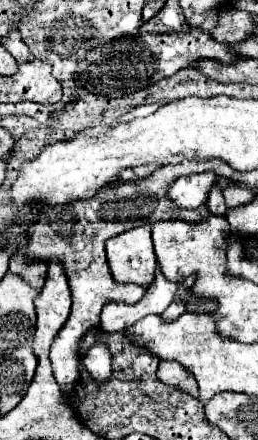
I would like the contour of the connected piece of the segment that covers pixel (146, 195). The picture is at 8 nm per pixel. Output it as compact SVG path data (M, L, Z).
M184 159L178 165L162 165L148 179L142 179L138 183L106 185L92 199L78 199L72 205L68 203L62 207L52 207L52 209L40 211L40 219L34 223L30 241L26 245L26 257L30 261L42 261L42 263L52 263L54 259L58 259L60 265L64 267L64 273L68 277L68 285L72 291L70 317L68 317L66 325L60 329L60 333L56 335L52 349L50 349L54 377L60 387L72 387L78 381L78 377L80 377L80 369L78 369L80 343L88 331L92 331L94 327L100 327L100 313L102 313L104 305L108 305L108 303L134 305L140 301L140 297L146 291L138 285L114 283L108 263L106 263L104 243L114 235L134 229L136 225L170 219L172 201L168 201L168 197L164 195L164 191L168 189L168 183L174 183L182 175L214 171L214 163L218 163L218 159L208 159L208 161Z

